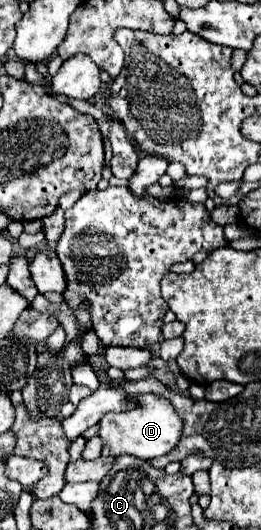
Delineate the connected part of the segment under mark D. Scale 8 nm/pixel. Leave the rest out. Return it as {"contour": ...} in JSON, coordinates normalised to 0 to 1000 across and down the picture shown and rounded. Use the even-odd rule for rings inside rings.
{"contour":[[[536,742],[536,757],[521,757],[513,772],[467,779],[414,779],[383,794],[383,817],[398,832],[391,858],[513,858],[536,866],[590,866],[651,855],[697,821],[697,791],[667,779],[667,768],[636,749],[605,749],[590,742]]]}

